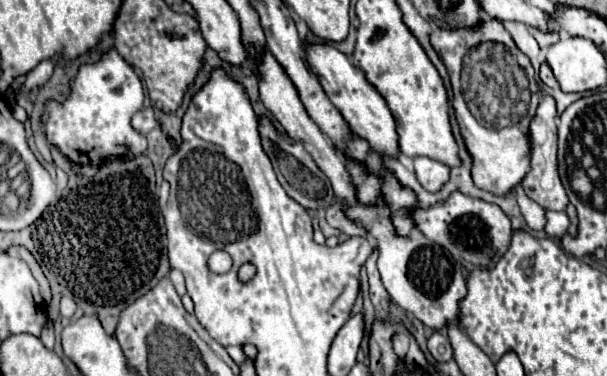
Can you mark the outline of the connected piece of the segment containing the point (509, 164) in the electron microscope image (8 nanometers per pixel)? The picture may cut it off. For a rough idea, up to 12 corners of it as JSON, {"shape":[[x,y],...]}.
{"shape":[[500,20],[436,28],[474,184],[530,170],[540,98]]}

